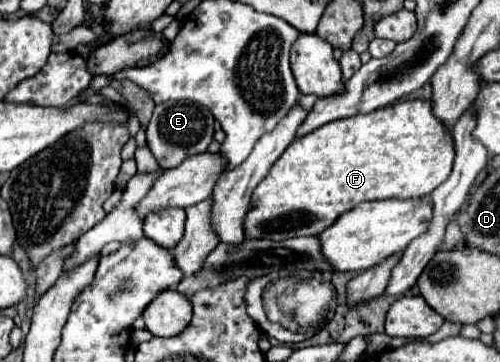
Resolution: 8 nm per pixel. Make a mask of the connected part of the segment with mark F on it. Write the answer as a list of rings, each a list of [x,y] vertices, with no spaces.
[[[399,101],[367,115],[337,119],[309,135],[297,137],[273,163],[271,173],[267,173],[251,195],[251,205],[243,221],[245,237],[283,241],[299,235],[319,235],[319,231],[331,227],[339,215],[351,211],[361,201],[427,197],[451,175],[453,155],[453,141],[447,143],[447,139],[443,139],[443,127],[439,127],[439,119],[431,115],[429,101]]]

